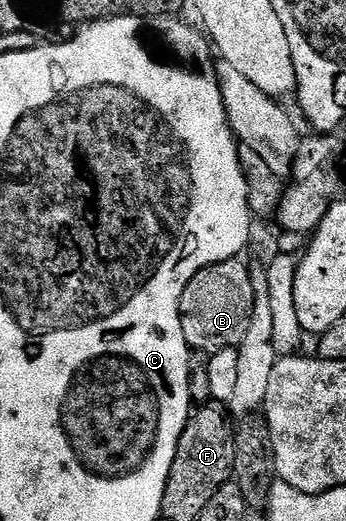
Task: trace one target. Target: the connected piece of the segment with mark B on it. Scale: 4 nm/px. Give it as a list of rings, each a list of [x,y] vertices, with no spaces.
[[[242,258],[225,260],[208,266],[188,282],[182,295],[180,316],[184,326],[184,338],[198,354],[213,354],[225,348],[238,348],[252,326],[254,290],[250,277],[251,265]]]

